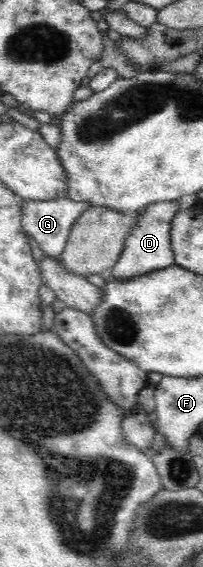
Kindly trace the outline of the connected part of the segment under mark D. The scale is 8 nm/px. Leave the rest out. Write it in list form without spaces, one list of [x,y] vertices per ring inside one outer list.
[[[178,200],[156,202],[150,204],[146,209],[142,209],[139,222],[129,231],[120,257],[114,267],[107,272],[107,276],[117,281],[130,281],[134,277],[148,275],[148,272],[172,267],[175,257],[171,244],[170,227],[172,227],[172,219],[178,215],[179,211],[180,202]]]

